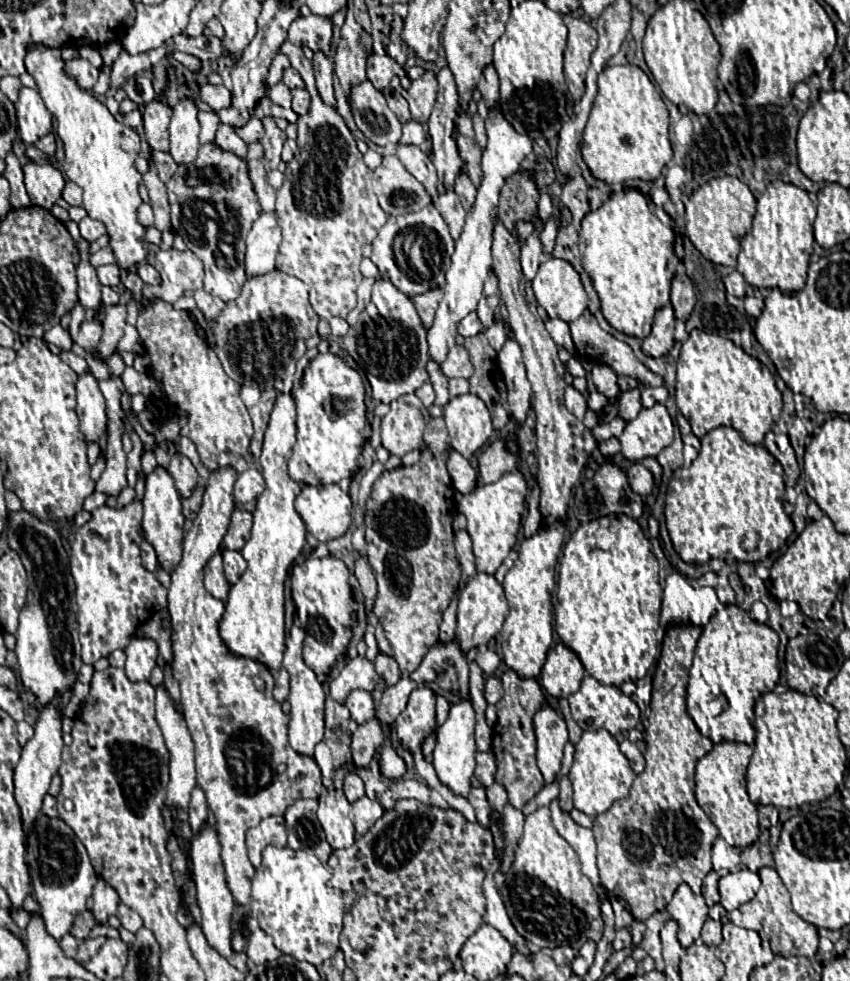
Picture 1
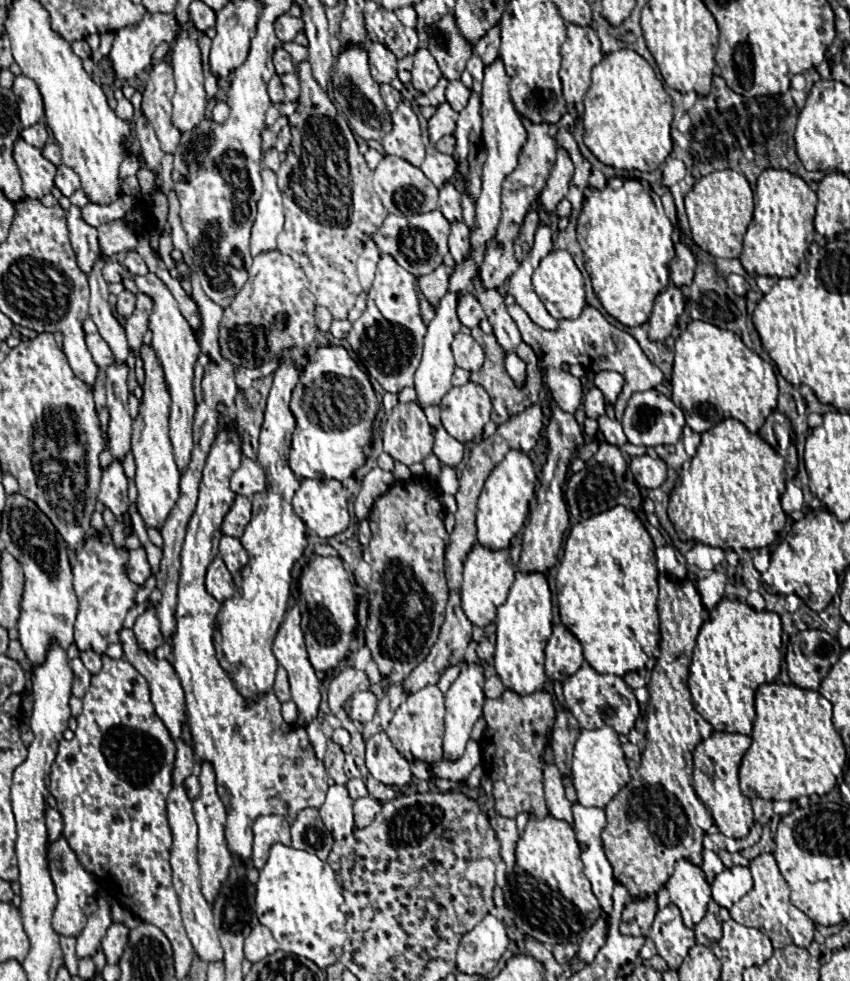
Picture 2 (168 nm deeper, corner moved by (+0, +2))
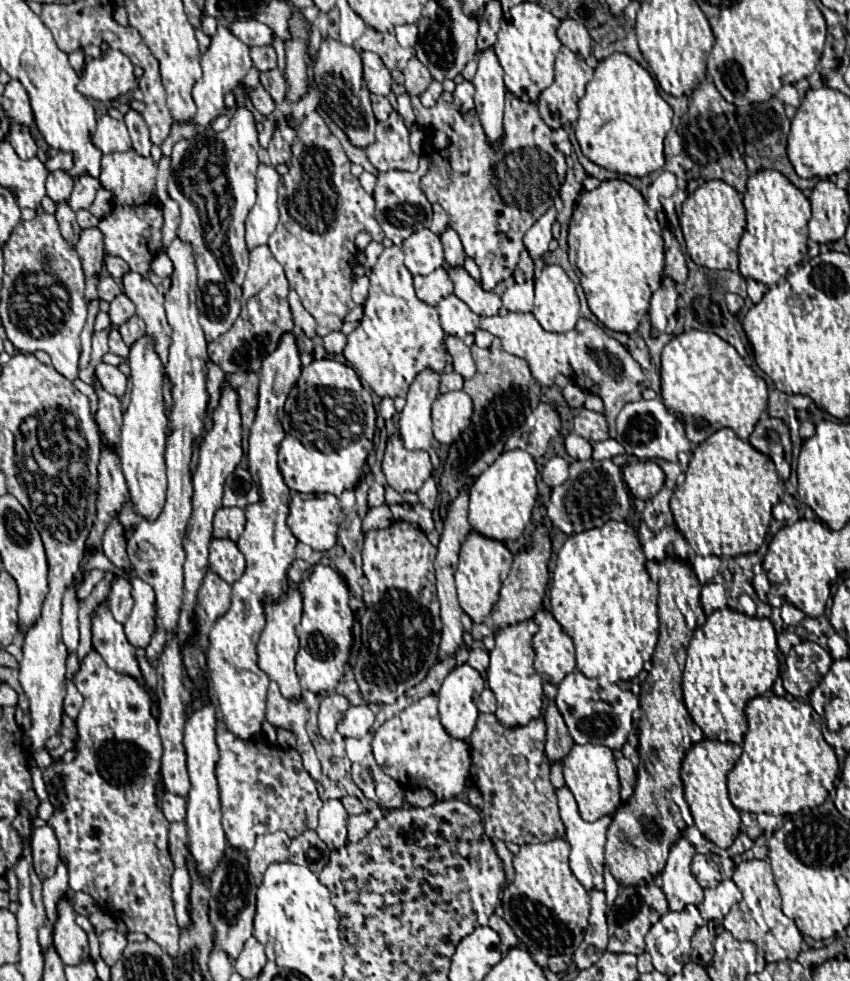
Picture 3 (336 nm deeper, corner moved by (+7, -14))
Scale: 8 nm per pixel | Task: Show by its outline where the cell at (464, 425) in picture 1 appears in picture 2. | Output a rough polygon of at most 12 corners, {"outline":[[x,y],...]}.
{"outline":[[454,386],[440,402],[442,424],[460,442],[480,440],[490,396]]}

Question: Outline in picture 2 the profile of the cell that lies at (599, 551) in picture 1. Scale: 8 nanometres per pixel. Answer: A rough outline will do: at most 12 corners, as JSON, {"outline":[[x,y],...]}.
{"outline":[[616,506],[572,526],[562,624],[600,674],[660,641],[654,542]]}

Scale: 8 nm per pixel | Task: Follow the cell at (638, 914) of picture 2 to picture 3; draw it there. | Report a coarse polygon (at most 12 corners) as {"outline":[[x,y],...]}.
{"outline":[[659,886],[619,888],[609,952],[641,954],[667,912]]}

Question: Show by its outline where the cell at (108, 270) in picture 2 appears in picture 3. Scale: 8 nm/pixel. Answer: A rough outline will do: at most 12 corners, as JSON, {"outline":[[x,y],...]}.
{"outline":[[109,274],[97,284],[99,298],[111,302],[121,286]]}

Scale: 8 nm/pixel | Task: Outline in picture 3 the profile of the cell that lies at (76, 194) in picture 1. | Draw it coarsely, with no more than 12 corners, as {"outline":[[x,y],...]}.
{"outline":[[51,172],[47,196],[59,204],[67,202],[73,178],[67,172]]}

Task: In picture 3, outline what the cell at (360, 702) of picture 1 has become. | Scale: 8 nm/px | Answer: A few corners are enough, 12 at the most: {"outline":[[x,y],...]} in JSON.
{"outline":[[367,704],[351,706],[337,730],[345,738],[363,738],[373,726]]}

